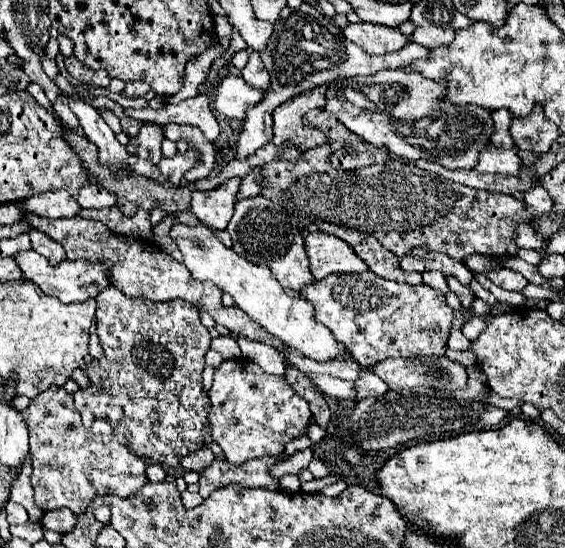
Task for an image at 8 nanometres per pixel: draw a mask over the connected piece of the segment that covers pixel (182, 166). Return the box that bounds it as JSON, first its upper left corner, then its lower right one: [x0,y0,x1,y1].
[158,147,200,183]

